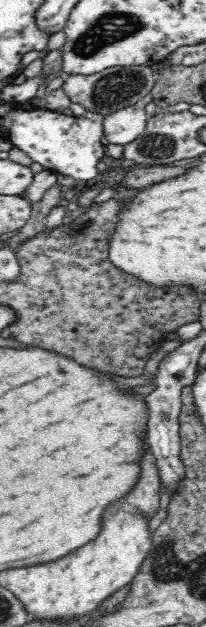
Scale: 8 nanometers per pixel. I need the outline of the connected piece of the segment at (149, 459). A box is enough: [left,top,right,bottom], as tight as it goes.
[126,452,161,520]

